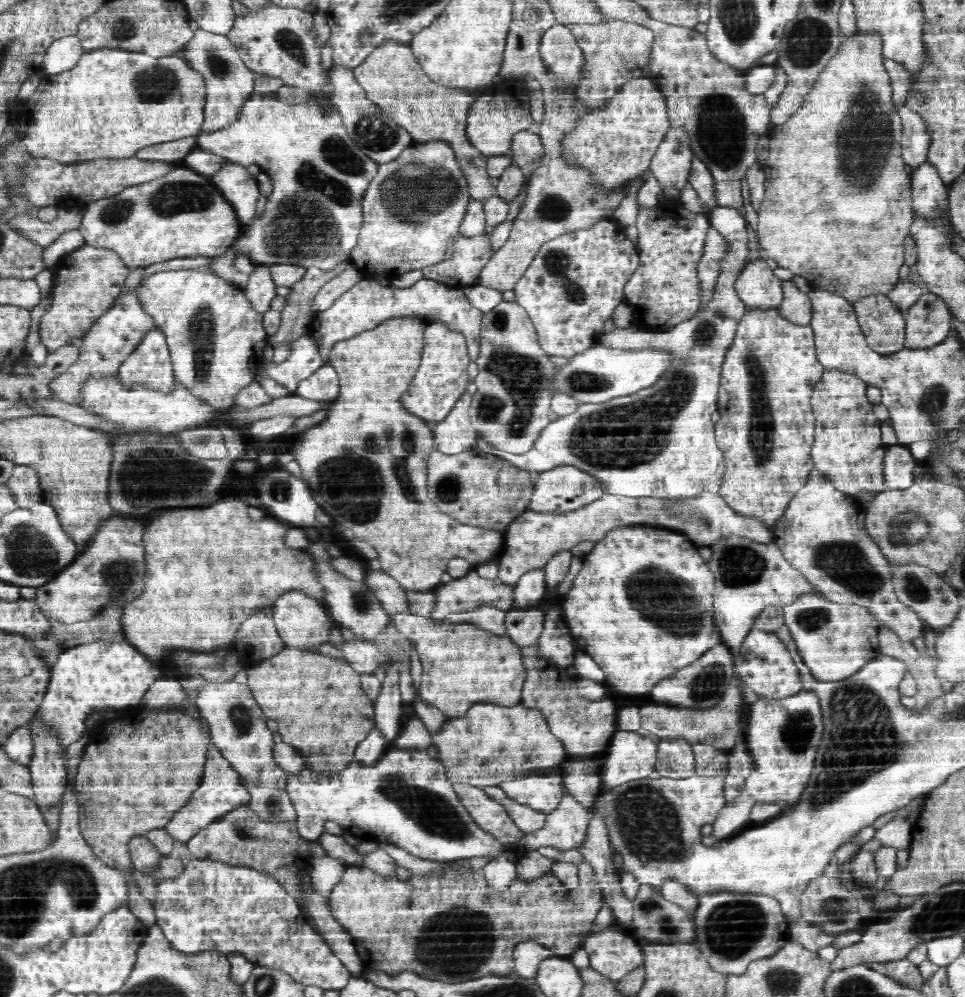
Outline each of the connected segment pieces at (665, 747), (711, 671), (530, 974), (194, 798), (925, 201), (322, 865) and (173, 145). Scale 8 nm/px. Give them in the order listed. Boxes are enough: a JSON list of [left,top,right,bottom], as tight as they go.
[[655,740,696,778],[652,642,735,710],[513,941,553,978],[165,743,251,842],[910,161,949,217],[308,856,344,897],[135,137,196,164]]

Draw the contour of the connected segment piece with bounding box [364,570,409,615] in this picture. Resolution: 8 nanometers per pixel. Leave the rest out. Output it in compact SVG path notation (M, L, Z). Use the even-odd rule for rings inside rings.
M370 571L366 574L364 582L367 587L374 593L376 598L382 603L384 610L390 614L409 612L407 591L404 590L400 583L386 571Z

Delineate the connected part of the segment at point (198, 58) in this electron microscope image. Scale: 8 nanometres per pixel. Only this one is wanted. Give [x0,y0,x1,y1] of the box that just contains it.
[180,29,256,132]

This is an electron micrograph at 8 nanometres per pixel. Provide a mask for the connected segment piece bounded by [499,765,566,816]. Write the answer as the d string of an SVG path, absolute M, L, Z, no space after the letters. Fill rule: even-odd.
M556 766L557 769L549 774L543 774L541 771L546 768L540 768L540 770L534 770L526 778L518 778L518 780L512 780L508 782L502 782L499 786L504 789L504 792L508 797L518 804L528 805L530 809L534 811L547 812L548 816L558 808L558 804L562 800L563 794L566 790L563 783L562 767Z

